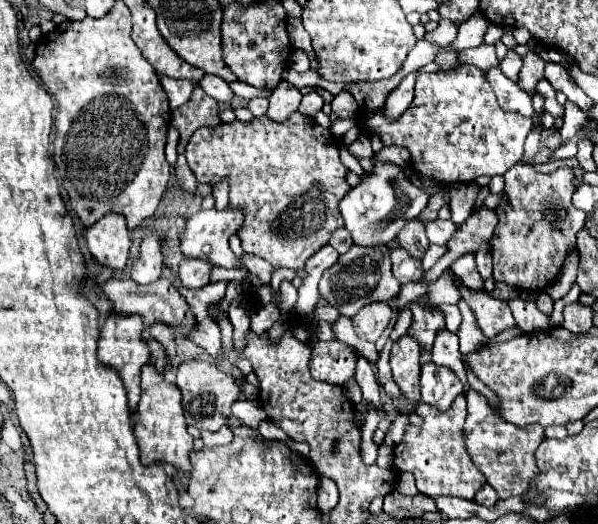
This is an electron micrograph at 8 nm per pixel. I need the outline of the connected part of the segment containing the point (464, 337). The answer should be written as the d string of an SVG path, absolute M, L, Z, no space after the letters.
M463 297L459 299L457 303L461 315L463 315L463 323L459 327L459 349L461 353L473 353L473 349L479 349L485 345L487 337L483 337L483 333L479 333L479 327L477 327L477 321L475 321L475 315L471 313L469 305L463 301Z

